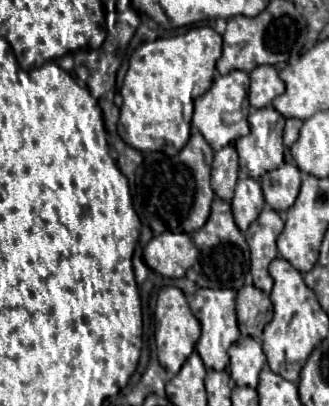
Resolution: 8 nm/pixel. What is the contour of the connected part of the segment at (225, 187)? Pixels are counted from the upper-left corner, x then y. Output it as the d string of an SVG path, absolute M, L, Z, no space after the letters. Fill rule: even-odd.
M224 146L214 154L212 162L212 188L222 200L232 200L234 184L238 180L238 154L234 146Z

